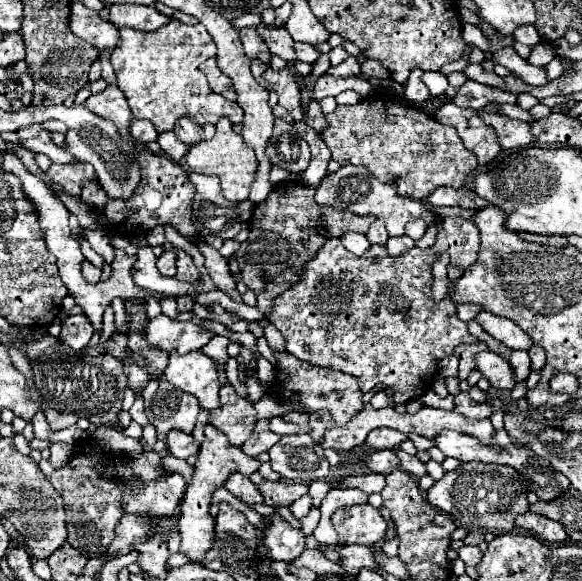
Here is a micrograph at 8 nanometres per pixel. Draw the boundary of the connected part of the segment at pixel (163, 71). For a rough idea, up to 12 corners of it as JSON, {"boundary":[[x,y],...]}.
{"boundary":[[203,24],[119,28],[111,64],[133,118],[239,124],[199,62]]}

